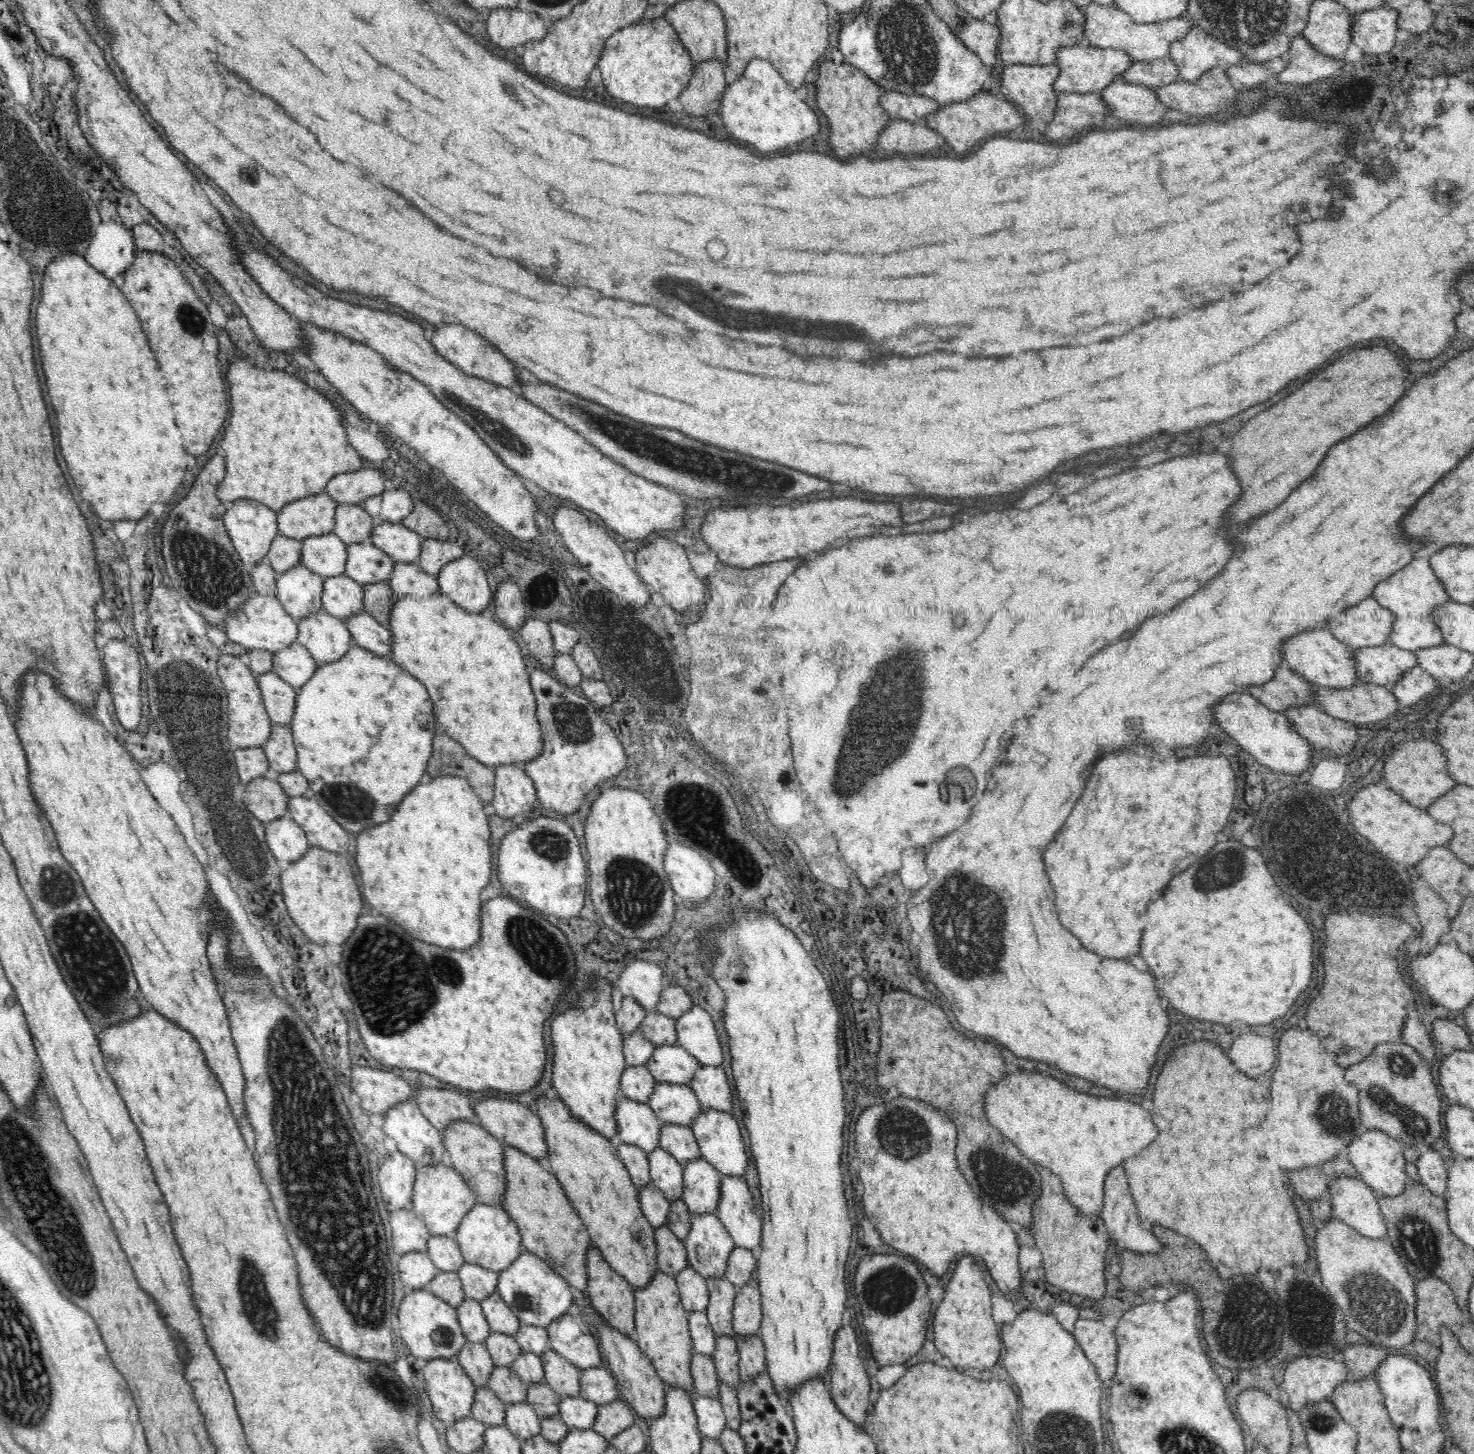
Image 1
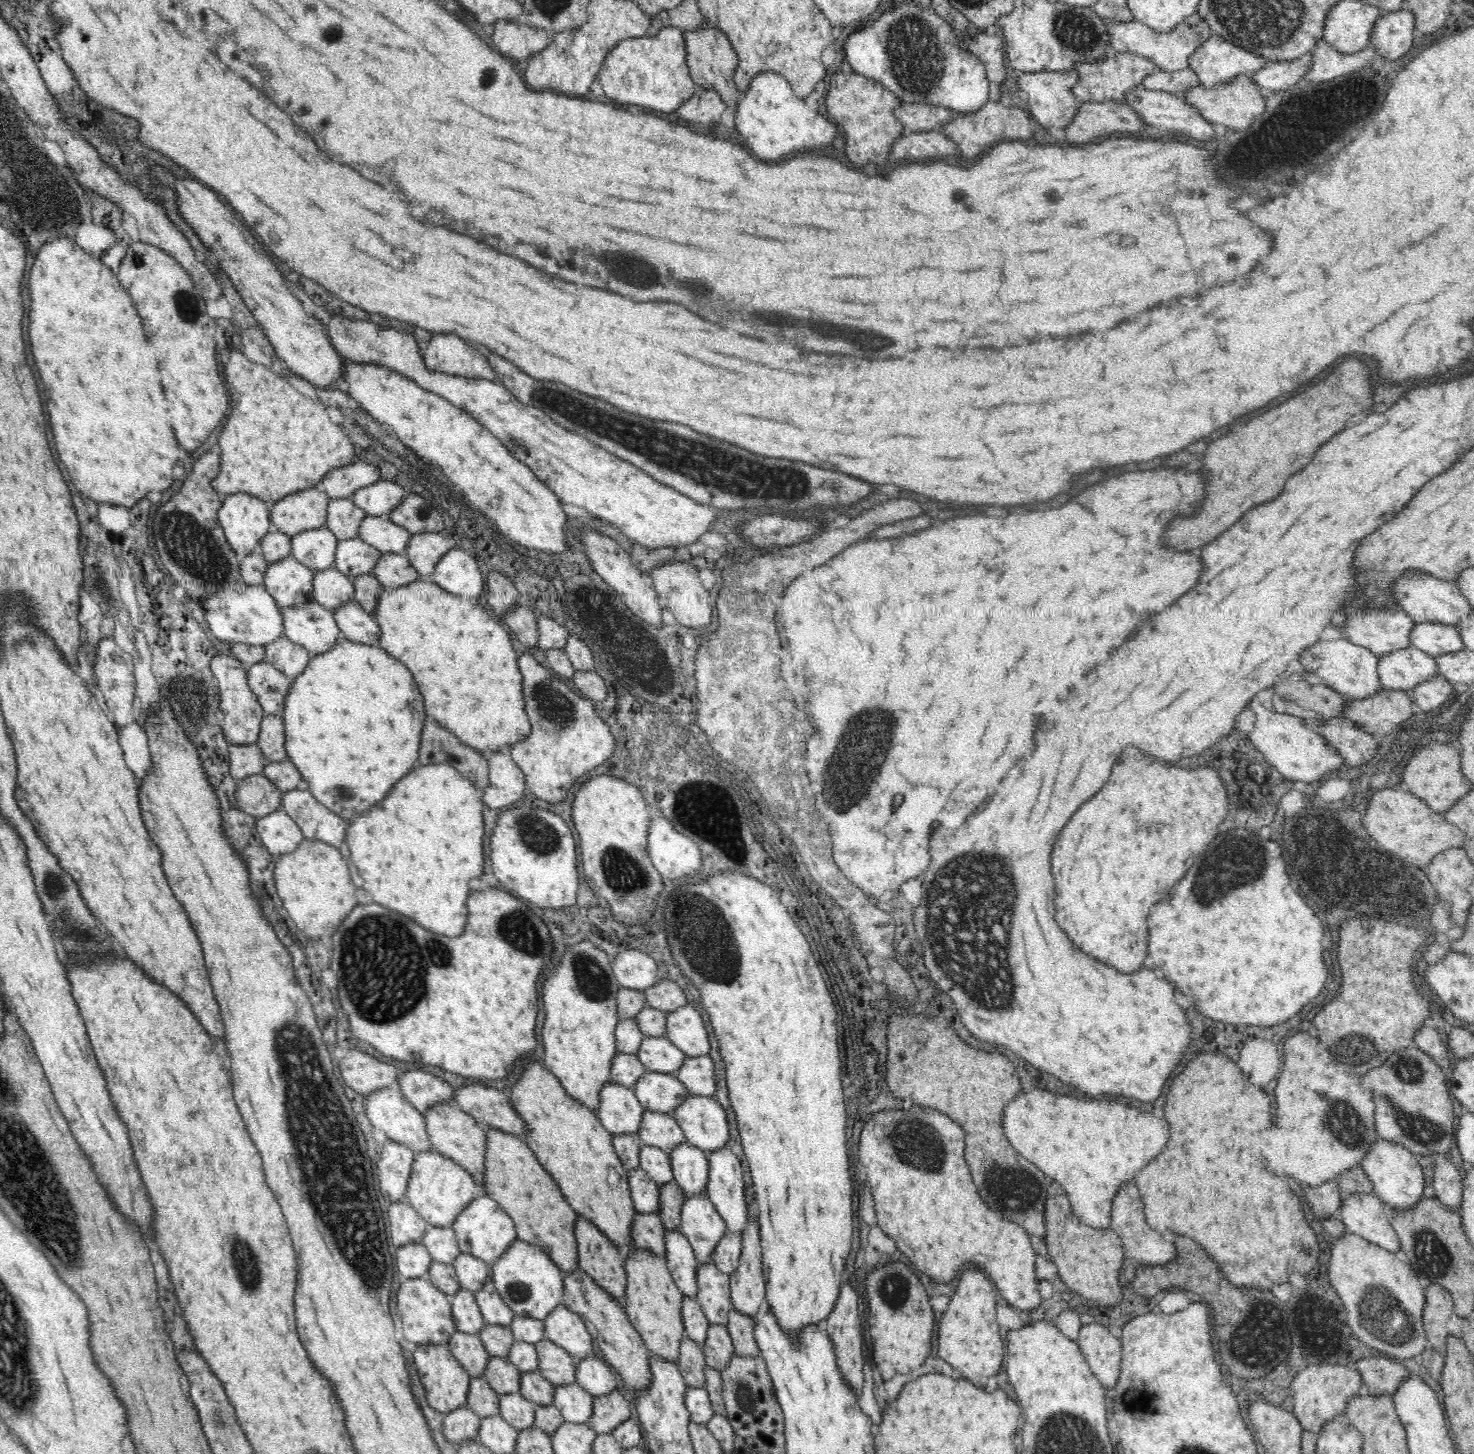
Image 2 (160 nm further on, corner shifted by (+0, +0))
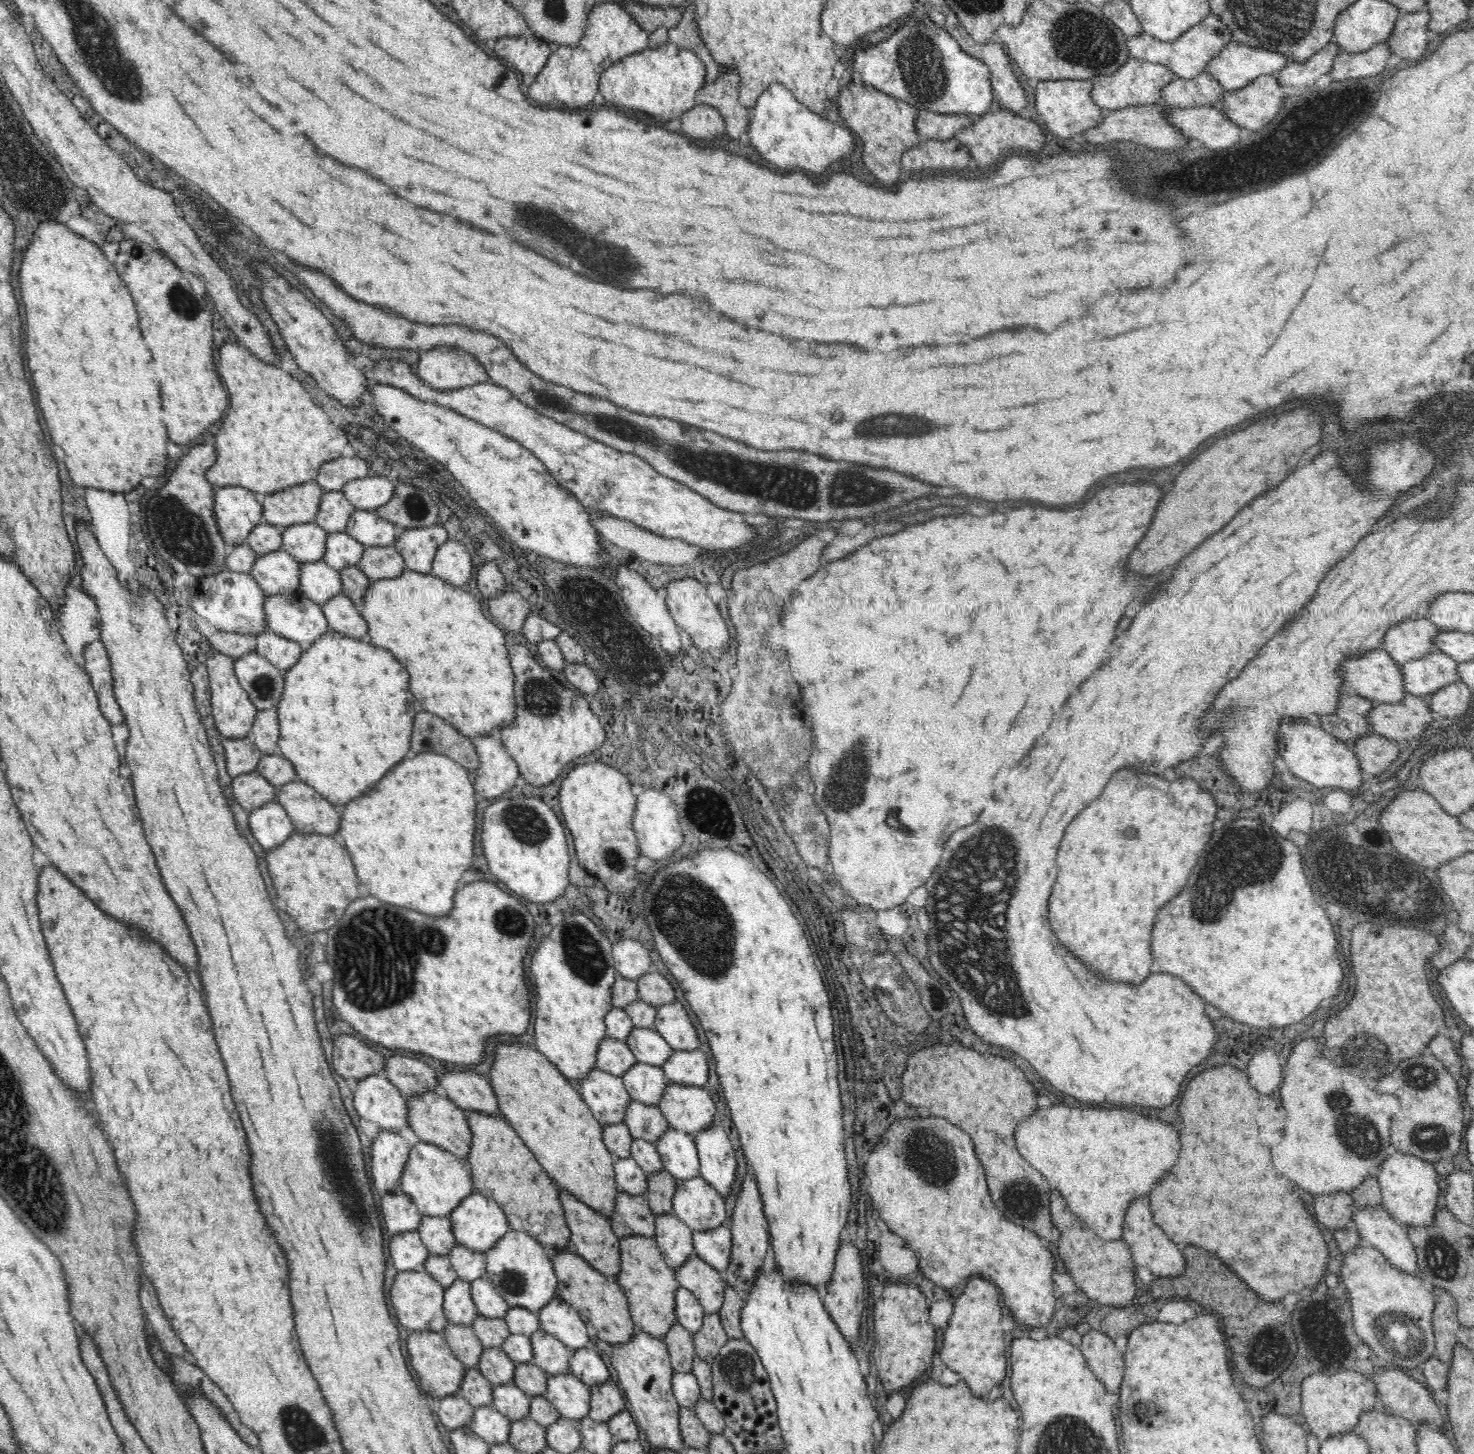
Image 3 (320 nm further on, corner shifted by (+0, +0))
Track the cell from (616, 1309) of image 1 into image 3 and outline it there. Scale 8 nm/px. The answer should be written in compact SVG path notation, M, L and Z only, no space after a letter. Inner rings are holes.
M560 1189L559 1199L562 1210L565 1212L566 1224L570 1229L569 1247L598 1272L615 1278L620 1272L621 1255L619 1238L612 1230L608 1218L590 1208L588 1204L580 1202L572 1193L564 1189Z

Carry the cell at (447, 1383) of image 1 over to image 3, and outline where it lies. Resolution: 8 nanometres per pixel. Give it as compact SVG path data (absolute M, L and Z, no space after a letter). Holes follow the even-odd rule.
M412 1330L407 1338L406 1349L410 1356L410 1364L418 1376L419 1387L425 1395L440 1400L443 1397L459 1393L460 1382L462 1382L466 1367L454 1356L441 1332Z

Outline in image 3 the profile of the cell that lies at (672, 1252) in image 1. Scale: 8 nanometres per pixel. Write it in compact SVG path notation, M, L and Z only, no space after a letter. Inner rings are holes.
M618 1191L614 1200L614 1212L608 1222L619 1239L630 1234L650 1238L655 1234L654 1216L644 1195L628 1195Z

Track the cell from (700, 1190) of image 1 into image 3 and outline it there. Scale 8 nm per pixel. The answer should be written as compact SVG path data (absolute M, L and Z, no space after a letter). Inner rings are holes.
M669 1126L654 1142L663 1168L676 1180L692 1179L699 1174L699 1157L693 1138Z

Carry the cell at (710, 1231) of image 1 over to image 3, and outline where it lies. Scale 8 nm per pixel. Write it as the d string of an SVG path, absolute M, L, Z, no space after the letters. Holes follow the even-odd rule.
M700 1174L692 1179L677 1180L672 1208L673 1213L692 1230L712 1230L726 1220L724 1198Z

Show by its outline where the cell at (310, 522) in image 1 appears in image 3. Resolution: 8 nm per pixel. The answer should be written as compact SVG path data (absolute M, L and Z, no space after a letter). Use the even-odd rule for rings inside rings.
M313 481L285 488L260 497L262 518L282 528L290 524L313 522L323 488Z

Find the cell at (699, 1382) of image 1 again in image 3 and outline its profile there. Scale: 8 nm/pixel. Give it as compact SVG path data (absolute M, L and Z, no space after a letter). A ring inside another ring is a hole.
M677 1322L668 1328L668 1332L665 1332L662 1340L667 1346L673 1370L690 1373L692 1360L696 1355L692 1333Z

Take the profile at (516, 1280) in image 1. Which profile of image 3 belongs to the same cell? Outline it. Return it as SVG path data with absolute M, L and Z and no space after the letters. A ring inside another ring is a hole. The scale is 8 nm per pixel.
M511 1228L484 1254L486 1276L495 1284L510 1307L538 1312L556 1295L558 1279L551 1262L551 1253L533 1236Z

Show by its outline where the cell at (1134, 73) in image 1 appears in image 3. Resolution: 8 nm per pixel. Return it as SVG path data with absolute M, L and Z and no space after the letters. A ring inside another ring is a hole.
M1204 72L1191 79L1176 77L1162 91L1163 100L1172 107L1182 109L1211 106L1218 107L1223 99L1225 88L1210 75Z

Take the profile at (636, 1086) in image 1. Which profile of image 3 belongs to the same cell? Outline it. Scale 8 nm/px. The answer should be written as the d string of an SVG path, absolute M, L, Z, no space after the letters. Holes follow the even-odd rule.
M604 1036L598 1044L596 1052L596 1067L614 1076L622 1076L634 1062L634 1053L629 1049L625 1040Z

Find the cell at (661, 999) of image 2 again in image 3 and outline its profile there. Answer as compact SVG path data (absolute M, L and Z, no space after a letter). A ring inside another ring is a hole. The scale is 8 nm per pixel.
M655 972L642 974L636 980L639 998L650 1006L657 1007L676 1001L674 988L662 974Z

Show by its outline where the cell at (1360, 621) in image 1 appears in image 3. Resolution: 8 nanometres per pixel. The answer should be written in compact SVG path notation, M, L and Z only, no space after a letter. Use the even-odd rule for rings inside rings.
M1429 618L1407 620L1386 632L1382 649L1400 665L1420 660L1422 656L1440 650L1436 645L1440 632L1442 630Z

